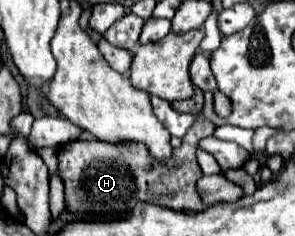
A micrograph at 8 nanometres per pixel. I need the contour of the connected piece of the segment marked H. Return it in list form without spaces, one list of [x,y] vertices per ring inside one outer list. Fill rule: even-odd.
[[[194,120],[192,130],[182,138],[182,146],[166,160],[156,160],[148,148],[138,142],[110,144],[100,140],[72,140],[58,148],[58,176],[64,182],[64,200],[70,212],[80,220],[126,220],[130,218],[136,202],[148,202],[180,212],[200,212],[204,204],[196,192],[196,182],[202,170],[196,162],[196,148],[204,136],[214,134],[212,122]]]

